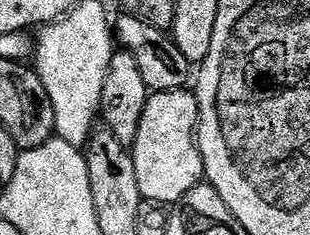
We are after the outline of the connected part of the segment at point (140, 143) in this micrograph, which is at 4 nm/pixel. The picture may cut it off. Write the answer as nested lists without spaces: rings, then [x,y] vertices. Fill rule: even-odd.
[[[192,90],[159,91],[148,96],[139,121],[138,136],[131,146],[135,165],[136,180],[142,200],[158,205],[176,205],[191,189],[202,186],[205,179],[205,166],[201,151],[197,148],[197,96]]]

